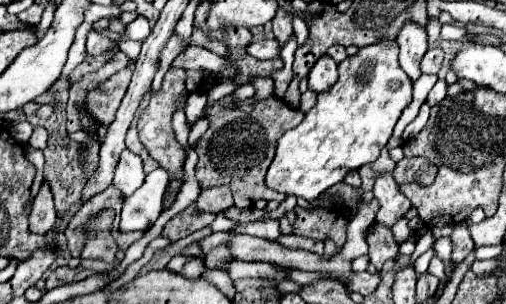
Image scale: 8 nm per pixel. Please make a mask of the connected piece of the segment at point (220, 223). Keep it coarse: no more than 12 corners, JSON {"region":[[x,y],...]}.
{"region":[[223,212],[210,224],[213,231],[229,231],[239,222],[228,219]]}

